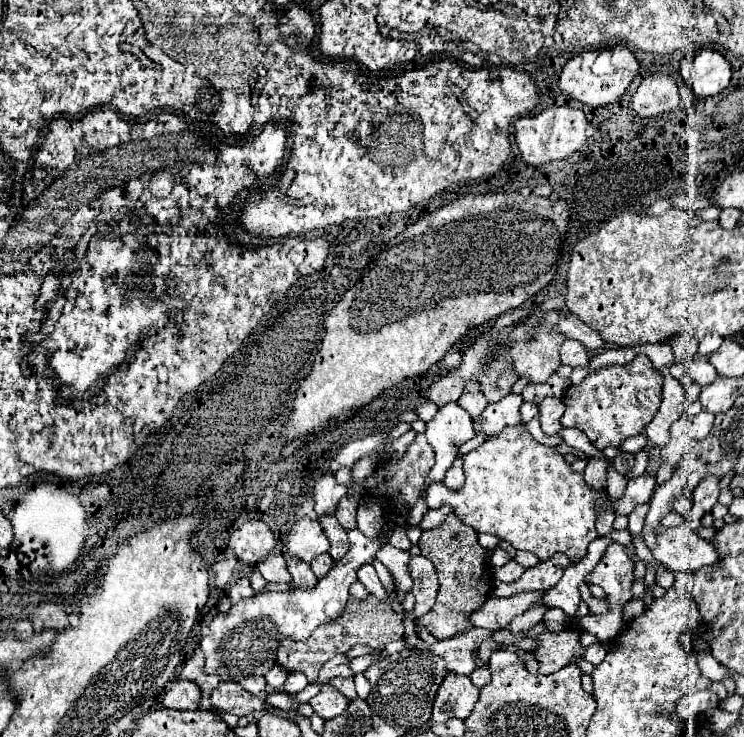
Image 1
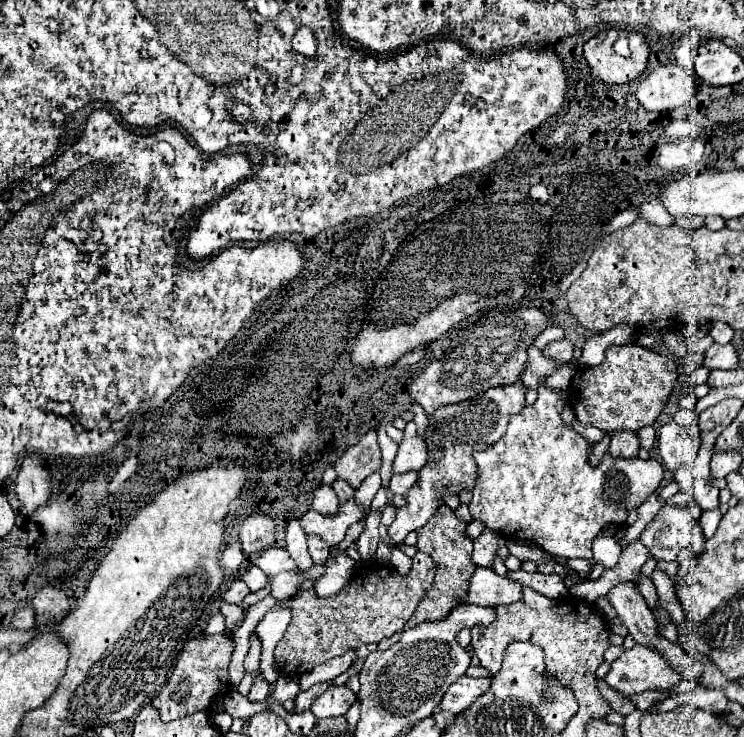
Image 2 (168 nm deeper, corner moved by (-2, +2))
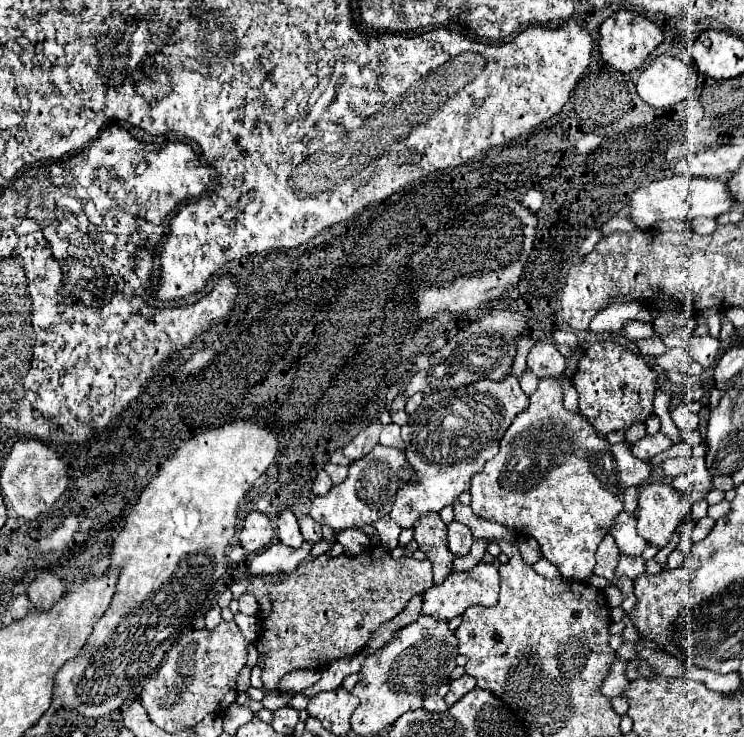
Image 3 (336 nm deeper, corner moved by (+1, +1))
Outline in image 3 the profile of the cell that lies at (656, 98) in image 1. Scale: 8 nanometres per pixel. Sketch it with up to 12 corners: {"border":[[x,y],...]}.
{"border":[[657,57],[637,79],[659,109],[695,93],[695,67]]}

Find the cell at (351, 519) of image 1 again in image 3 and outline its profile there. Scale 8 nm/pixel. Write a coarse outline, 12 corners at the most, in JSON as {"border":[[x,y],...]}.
{"border":[[327,463],[325,471],[333,485],[347,479],[345,465]]}

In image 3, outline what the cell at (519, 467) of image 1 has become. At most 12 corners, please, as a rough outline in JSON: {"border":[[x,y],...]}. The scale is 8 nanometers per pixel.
{"border":[[539,379],[471,509],[591,575],[653,469]]}

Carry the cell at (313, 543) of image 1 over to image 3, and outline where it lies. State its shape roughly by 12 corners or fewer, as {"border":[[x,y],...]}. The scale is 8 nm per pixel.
{"border":[[377,445],[311,517],[341,533],[383,519],[403,451]]}

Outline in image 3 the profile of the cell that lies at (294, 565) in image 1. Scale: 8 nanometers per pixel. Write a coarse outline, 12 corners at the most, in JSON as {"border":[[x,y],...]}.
{"border":[[291,511],[277,519],[279,541],[291,549],[303,545],[297,517]]}

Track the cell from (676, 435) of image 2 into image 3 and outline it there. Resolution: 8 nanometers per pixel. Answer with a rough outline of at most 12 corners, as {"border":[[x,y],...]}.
{"border":[[647,435],[631,447],[635,457],[651,457],[671,449],[667,435]]}

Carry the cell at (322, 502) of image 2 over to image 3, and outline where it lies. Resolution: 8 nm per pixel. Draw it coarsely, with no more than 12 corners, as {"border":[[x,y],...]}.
{"border":[[319,471],[313,483],[313,495],[327,495],[331,489],[331,479],[325,471]]}

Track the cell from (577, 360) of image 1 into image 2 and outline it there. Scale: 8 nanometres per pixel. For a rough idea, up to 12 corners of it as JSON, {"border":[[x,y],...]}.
{"border":[[558,340],[542,350],[542,354],[564,366],[574,356],[568,340]]}

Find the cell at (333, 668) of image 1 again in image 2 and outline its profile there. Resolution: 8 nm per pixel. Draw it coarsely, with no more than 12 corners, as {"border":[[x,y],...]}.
{"border":[[328,682],[314,684],[294,698],[294,714],[312,706],[312,702],[328,688]]}

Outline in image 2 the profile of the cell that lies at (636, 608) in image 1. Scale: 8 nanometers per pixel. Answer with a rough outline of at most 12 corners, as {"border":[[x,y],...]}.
{"border":[[642,574],[638,589],[650,609],[659,598],[651,578]]}

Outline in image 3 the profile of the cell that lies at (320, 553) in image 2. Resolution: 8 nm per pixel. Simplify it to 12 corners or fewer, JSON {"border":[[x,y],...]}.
{"border":[[309,515],[299,519],[307,543],[321,541],[321,525]]}

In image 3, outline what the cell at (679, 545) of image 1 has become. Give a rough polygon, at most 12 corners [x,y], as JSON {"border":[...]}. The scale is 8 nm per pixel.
{"border":[[671,485],[639,491],[637,531],[665,547],[691,499]]}

